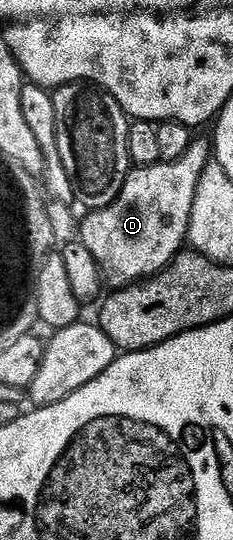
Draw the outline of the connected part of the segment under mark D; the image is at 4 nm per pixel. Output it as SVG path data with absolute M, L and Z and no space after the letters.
M182 158L182 164L180 160L175 162L159 162L157 166L144 166L141 168L131 169L130 175L124 180L124 188L118 191L124 202L122 206L116 208L116 203L112 203L112 208L108 208L108 212L103 210L91 210L85 216L86 219L82 222L82 234L80 234L80 241L84 244L84 248L88 248L88 252L92 254L98 269L101 270L105 285L110 288L125 288L135 285L147 278L153 278L162 273L179 254L183 253L184 247L187 245L188 239L186 233L190 227L190 217L192 216L192 204L196 200L196 188L200 184L200 178L196 176L186 176L186 161Z

